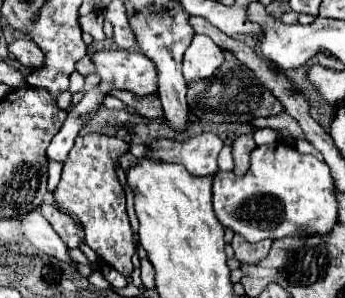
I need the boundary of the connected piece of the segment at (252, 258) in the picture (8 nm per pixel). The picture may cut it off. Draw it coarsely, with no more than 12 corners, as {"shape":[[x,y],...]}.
{"shape":[[235,236],[231,246],[241,264],[259,262],[273,242],[249,244]]}

